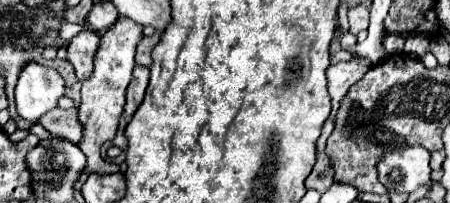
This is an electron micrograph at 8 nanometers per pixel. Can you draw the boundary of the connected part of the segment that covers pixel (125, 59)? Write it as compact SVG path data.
M118 18L116 24L110 30L106 30L106 34L102 36L102 42L94 56L92 78L82 82L78 122L84 128L84 134L82 134L82 140L78 142L78 148L86 156L86 166L84 166L78 182L84 182L90 174L104 176L104 174L118 172L116 164L100 158L100 148L106 140L112 140L116 136L118 118L124 112L124 96L126 96L126 88L132 80L132 68L136 64L134 54L136 54L136 46L138 46L140 38L142 38L142 26L138 26L136 22L132 22L128 18Z

